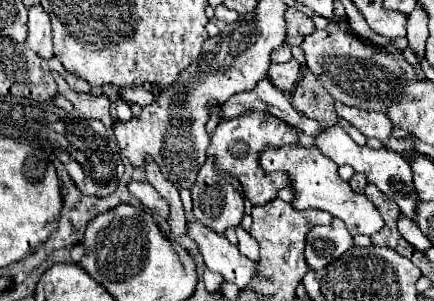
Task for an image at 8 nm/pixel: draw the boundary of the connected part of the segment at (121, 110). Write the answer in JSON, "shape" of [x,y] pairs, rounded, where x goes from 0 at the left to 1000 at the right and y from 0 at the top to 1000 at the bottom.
{"shape":[[[272,332],[272,346],[267,346],[267,372],[263,372],[263,392],[258,392],[258,405],[267,412],[267,405],[295,405],[304,392],[304,372],[300,372],[300,352],[286,339],[286,332]]]}

